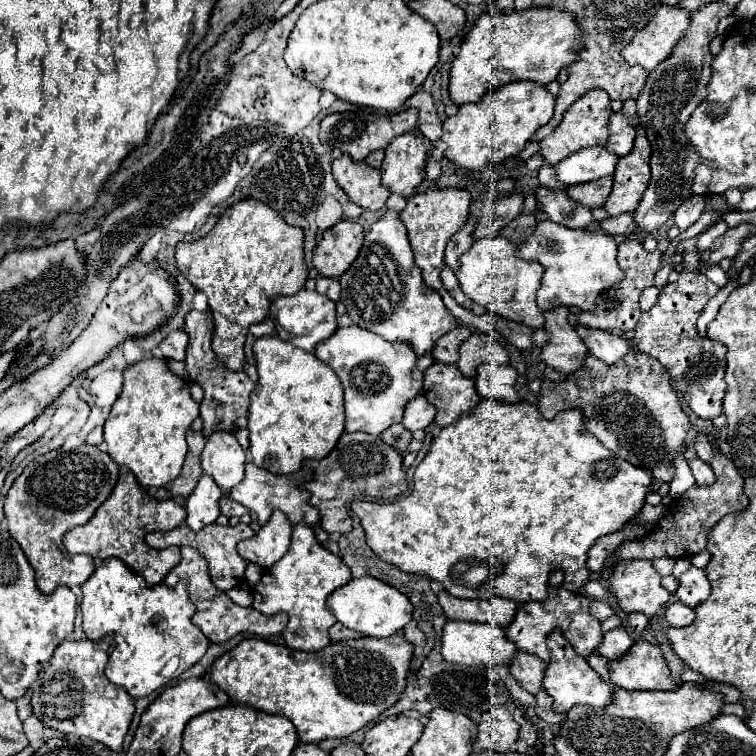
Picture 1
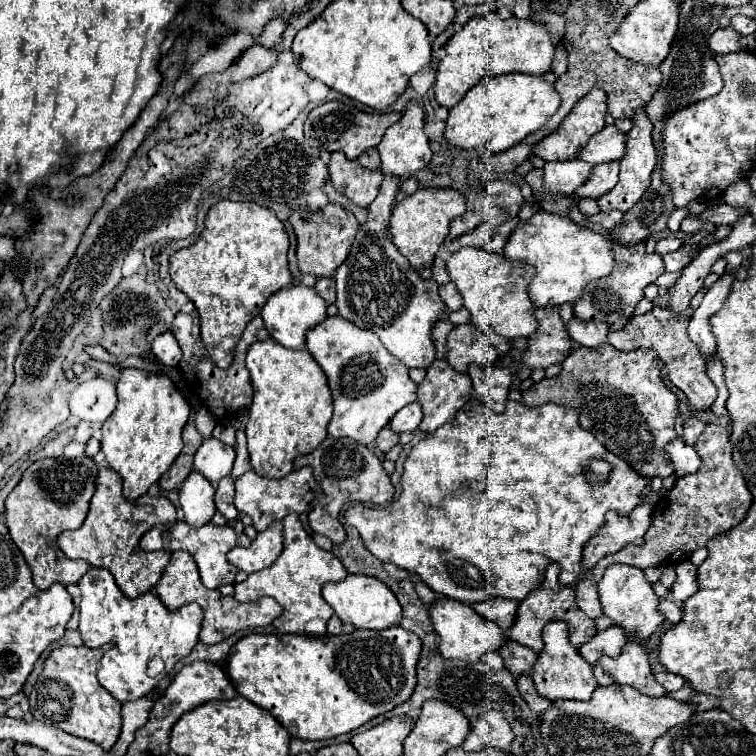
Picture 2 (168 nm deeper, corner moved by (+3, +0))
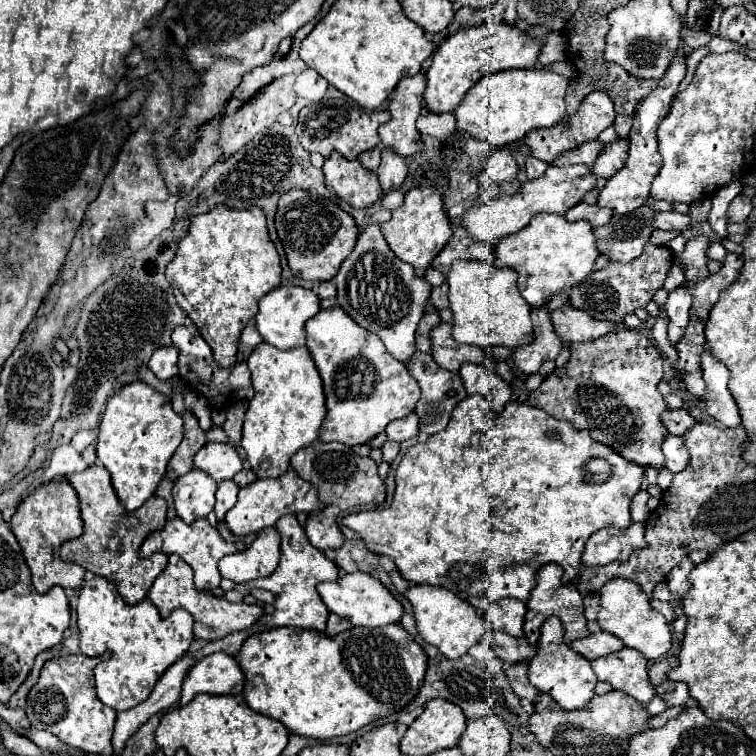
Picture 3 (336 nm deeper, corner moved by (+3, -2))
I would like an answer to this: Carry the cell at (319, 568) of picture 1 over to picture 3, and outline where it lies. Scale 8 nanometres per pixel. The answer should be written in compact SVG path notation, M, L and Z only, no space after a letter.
M284 515L276 525L276 531L282 537L282 557L276 567L276 571L262 581L252 581L244 585L236 585L232 591L226 591L224 597L228 601L240 603L250 589L266 589L276 595L274 601L274 613L266 617L268 627L300 627L300 629L312 629L318 633L324 633L326 629L326 619L328 619L328 609L322 603L316 583L320 581L336 581L338 579L338 567L334 561L330 561L322 551L312 549L308 543L308 537L304 535L304 529L300 527L296 515Z

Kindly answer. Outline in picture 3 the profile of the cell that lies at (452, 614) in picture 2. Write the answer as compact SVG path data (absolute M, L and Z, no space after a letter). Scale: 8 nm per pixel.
M412 585L402 593L414 607L414 617L416 617L416 629L420 637L438 647L448 659L458 659L460 655L466 655L468 649L484 637L488 631L488 623L482 617L482 613L472 607L468 601L458 599L452 591L444 587L432 587L432 585Z

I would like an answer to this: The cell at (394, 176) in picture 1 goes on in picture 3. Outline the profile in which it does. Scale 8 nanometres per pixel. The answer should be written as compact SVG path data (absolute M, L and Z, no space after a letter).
M424 73L404 77L398 83L396 93L392 95L388 105L392 119L378 127L382 145L392 147L402 157L412 157L422 149L420 133L414 123L420 117L424 85L426 85Z

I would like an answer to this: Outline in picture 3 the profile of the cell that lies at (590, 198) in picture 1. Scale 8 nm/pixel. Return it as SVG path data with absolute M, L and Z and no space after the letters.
M618 137L616 141L604 145L604 149L600 151L600 157L598 157L596 163L594 163L596 177L608 179L608 177L614 175L620 167L624 167L626 157L628 157L628 147L630 147L628 137L624 137L624 139Z

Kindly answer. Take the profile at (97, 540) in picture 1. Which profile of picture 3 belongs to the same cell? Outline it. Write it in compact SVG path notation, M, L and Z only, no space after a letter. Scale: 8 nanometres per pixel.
M92 465L82 473L74 473L66 477L68 483L74 487L78 501L80 501L80 515L84 521L84 533L78 539L66 541L62 545L60 557L64 561L78 563L86 571L94 575L106 577L110 583L116 585L118 593L128 605L136 605L146 599L146 593L160 571L166 567L166 555L152 555L148 559L140 557L140 545L152 531L160 531L166 523L166 501L160 497L150 497L144 507L138 511L128 513L124 505L118 501L108 471L102 465Z

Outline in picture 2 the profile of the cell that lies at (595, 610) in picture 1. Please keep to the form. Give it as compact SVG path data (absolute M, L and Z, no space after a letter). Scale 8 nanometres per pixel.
M706 425L694 449L702 459L700 473L680 477L674 483L672 491L668 491L656 503L652 525L644 535L644 545L634 549L624 547L618 553L604 557L592 571L588 571L586 579L578 583L576 603L590 619L598 619L602 615L602 603L598 599L596 587L606 567L614 563L626 563L638 569L646 569L652 565L674 565L686 561L696 549L704 547L708 539L732 529L744 519L748 507L752 505L752 495L746 487L740 469L732 461L732 445L728 441L728 429L722 425Z

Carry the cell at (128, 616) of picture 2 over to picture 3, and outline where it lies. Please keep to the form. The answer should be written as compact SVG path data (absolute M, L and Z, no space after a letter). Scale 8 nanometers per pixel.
M104 577L84 581L78 597L78 631L80 651L88 657L110 651L110 659L94 669L96 695L116 713L128 711L152 693L158 677L180 657L184 657L194 641L194 619L188 611L176 609L168 619L162 619L156 607L144 599L136 605L126 605L116 587Z

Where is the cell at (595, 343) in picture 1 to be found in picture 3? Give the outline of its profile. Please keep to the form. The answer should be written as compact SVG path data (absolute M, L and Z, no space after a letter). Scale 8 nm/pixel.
M564 305L556 311L550 311L550 319L552 319L556 335L568 345L604 337L614 327L614 323L592 319L586 311L576 309L572 305Z

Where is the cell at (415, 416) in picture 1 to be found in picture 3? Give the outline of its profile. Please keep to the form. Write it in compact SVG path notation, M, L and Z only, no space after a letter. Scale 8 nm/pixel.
M410 413L410 415L404 417L404 419L396 419L396 421L388 423L388 427L386 427L384 433L386 433L386 437L388 437L390 441L402 443L402 441L418 435L418 419L416 419L414 413Z

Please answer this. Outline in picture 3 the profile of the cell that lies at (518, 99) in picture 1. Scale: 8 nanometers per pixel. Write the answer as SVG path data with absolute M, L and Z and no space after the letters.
M506 69L482 77L458 105L458 127L490 143L492 149L516 143L532 129L552 127L566 115L566 89L570 79L548 69Z

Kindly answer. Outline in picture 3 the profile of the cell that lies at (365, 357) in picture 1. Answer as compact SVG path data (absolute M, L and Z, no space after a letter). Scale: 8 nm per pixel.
M340 307L320 309L320 313L306 323L306 347L312 353L312 359L320 371L324 395L326 395L326 417L320 427L318 439L322 443L340 441L344 445L364 445L370 439L374 439L378 433L384 431L384 427L400 417L406 417L414 411L416 399L420 399L420 387L416 387L416 381L408 375L408 369L404 363L396 361L384 347L384 343L364 331L352 317L348 317Z

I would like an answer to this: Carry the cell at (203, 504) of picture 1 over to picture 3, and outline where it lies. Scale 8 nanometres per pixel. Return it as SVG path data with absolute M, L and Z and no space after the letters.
M192 469L184 477L178 477L172 489L178 517L184 523L194 523L200 517L206 517L214 509L214 493L216 481L200 469Z

